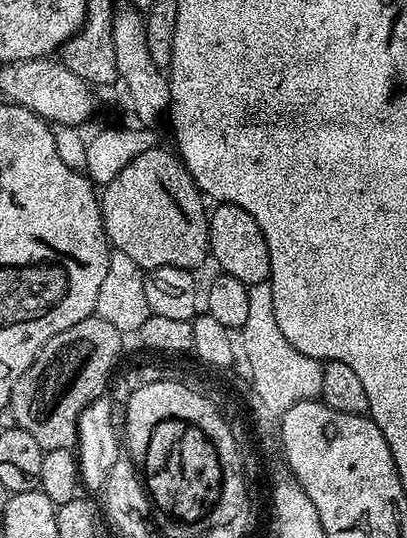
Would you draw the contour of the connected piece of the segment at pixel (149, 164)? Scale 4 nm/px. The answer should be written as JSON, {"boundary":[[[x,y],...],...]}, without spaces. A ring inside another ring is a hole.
{"boundary":[[[156,146],[133,158],[101,192],[103,228],[110,247],[129,254],[145,270],[177,266],[199,270],[209,260],[209,208],[182,159],[170,147]],[[171,192],[179,192],[179,204]]]}

